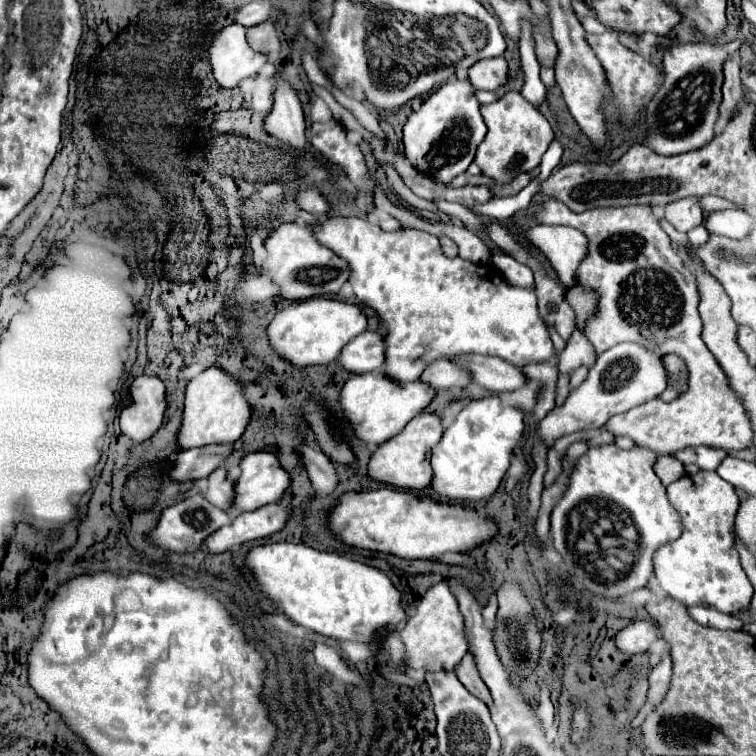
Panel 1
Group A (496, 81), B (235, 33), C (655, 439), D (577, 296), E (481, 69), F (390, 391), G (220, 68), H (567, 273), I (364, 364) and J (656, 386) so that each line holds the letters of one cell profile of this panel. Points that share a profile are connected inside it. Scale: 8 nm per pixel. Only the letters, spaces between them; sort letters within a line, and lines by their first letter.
A E
B G
C
D
F
H
I
J

